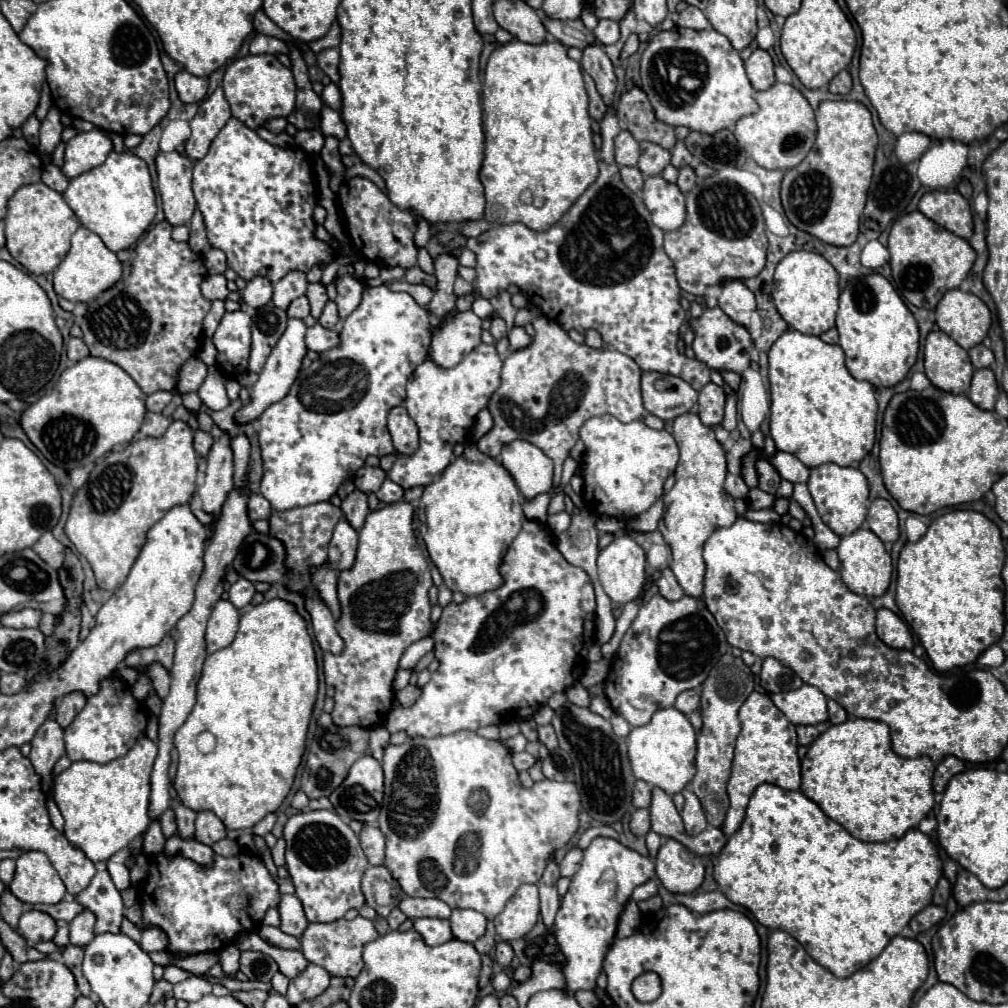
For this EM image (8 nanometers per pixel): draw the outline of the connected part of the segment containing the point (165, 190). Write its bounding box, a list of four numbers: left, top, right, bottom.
[157,152,195,226]

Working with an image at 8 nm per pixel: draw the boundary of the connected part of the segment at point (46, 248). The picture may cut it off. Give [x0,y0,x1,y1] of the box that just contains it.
[5,182,79,274]

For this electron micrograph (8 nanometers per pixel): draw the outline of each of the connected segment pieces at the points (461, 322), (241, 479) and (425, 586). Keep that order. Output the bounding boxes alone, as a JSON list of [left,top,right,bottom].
[[431,310,481,368],[231,436,249,488],[323,502,433,728]]

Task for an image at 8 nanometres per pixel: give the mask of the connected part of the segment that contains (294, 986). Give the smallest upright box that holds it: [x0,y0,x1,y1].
[287,964,331,1006]

